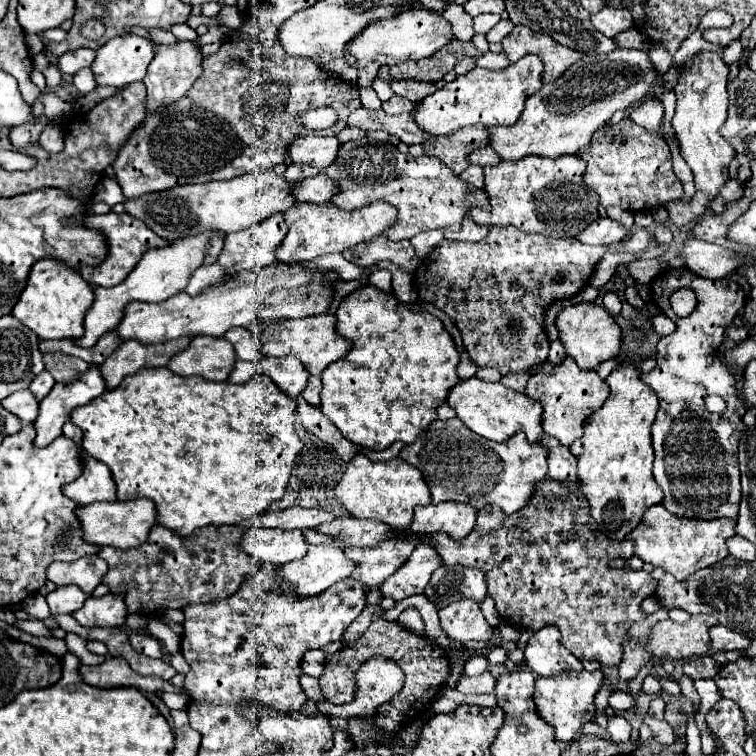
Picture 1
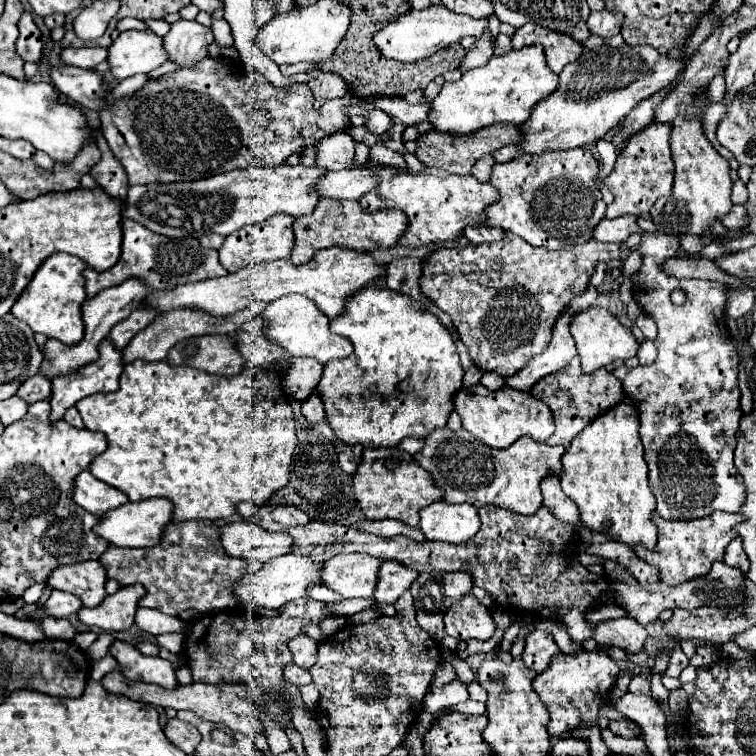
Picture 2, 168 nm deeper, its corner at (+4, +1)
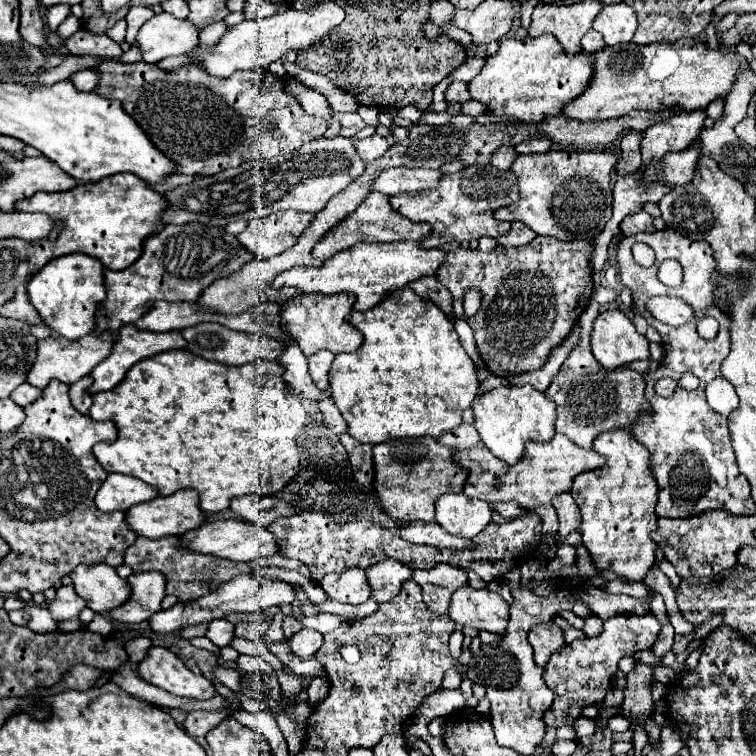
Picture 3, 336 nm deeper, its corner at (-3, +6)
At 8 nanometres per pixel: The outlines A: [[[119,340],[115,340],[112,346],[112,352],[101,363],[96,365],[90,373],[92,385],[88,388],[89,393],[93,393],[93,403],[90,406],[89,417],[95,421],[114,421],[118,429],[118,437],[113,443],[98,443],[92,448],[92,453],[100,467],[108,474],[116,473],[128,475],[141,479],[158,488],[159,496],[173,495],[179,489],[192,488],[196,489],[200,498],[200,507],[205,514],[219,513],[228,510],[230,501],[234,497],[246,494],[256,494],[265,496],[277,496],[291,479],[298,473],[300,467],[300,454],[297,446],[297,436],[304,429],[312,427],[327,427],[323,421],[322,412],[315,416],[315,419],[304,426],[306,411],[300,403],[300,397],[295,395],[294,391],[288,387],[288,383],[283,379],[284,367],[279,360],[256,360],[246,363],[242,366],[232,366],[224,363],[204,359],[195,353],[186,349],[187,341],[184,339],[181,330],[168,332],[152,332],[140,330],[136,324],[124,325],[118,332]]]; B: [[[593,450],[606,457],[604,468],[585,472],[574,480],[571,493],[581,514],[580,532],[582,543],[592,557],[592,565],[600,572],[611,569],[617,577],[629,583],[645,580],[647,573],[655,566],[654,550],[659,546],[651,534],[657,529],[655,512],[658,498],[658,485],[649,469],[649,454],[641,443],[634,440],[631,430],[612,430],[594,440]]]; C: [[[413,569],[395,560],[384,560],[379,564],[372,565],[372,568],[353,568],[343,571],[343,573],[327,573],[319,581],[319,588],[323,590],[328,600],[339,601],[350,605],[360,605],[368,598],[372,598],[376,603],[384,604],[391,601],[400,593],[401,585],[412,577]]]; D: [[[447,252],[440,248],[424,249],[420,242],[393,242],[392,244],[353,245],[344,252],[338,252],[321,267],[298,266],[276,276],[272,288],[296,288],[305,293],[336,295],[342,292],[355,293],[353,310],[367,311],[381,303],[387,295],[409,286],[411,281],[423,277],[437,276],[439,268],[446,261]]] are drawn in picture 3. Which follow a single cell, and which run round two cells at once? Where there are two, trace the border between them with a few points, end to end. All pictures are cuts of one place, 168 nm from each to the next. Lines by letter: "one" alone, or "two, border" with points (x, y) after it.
A: two, border (184, 348), (163, 350), (148, 358), (139, 360), (115, 386), (108, 390), (93, 393)
B: one
C: two, border (365, 570), (365, 581), (370, 591), (370, 597)
D: one

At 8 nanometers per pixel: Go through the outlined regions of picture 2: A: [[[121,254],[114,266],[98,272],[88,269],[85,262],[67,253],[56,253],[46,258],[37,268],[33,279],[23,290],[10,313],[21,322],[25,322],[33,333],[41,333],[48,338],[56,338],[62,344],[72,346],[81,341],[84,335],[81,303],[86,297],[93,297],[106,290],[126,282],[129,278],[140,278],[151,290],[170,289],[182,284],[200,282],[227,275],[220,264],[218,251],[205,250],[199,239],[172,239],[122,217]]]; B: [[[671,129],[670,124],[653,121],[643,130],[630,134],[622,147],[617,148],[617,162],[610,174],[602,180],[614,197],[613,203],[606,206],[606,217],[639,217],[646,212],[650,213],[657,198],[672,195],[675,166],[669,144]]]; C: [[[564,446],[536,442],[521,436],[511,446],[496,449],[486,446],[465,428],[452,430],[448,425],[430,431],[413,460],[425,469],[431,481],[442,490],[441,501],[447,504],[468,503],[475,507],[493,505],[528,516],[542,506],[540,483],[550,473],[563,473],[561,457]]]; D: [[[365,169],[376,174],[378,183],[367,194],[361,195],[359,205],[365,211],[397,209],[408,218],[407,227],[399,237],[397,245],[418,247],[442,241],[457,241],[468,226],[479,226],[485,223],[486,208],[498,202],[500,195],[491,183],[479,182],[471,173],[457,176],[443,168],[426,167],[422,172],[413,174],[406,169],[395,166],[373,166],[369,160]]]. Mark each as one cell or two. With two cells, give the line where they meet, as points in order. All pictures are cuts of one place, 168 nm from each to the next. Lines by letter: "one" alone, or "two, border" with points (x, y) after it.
A: two, border (86, 268), (81, 271), (86, 296)
B: one
C: one
D: one

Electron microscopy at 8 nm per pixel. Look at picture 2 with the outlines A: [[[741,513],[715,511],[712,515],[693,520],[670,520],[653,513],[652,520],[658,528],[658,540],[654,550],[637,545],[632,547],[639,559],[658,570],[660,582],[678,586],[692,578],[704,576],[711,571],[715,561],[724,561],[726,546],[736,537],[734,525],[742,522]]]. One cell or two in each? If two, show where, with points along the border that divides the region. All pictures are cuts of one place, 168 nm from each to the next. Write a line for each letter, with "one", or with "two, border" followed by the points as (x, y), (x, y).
A: one

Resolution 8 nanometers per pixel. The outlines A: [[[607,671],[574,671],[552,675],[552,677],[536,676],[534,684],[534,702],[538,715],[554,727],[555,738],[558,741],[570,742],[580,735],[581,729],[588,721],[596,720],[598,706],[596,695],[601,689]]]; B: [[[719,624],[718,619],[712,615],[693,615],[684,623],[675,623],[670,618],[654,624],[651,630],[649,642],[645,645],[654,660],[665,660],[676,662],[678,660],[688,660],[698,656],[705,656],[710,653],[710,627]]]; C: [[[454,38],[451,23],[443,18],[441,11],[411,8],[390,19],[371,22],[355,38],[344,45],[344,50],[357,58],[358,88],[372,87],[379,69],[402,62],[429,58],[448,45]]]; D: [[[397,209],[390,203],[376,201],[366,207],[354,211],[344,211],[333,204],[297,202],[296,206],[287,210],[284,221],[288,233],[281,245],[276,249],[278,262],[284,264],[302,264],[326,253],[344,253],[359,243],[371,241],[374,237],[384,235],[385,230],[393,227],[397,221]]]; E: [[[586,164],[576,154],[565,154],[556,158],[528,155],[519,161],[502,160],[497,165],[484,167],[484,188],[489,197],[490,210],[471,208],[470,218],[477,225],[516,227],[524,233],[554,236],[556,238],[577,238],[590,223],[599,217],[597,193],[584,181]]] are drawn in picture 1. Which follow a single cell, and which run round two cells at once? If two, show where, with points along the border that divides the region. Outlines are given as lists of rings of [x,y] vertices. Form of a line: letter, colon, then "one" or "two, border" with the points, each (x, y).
A: one
B: one
C: one
D: one
E: one

